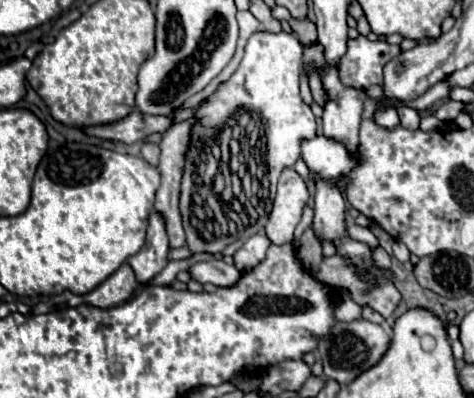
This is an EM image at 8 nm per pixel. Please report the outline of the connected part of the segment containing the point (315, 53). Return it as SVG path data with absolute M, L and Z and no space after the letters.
M315 44L313 48L305 48L305 58L303 58L303 64L309 66L309 62L315 62L317 68L321 70L321 64L323 64L323 48L319 44Z

